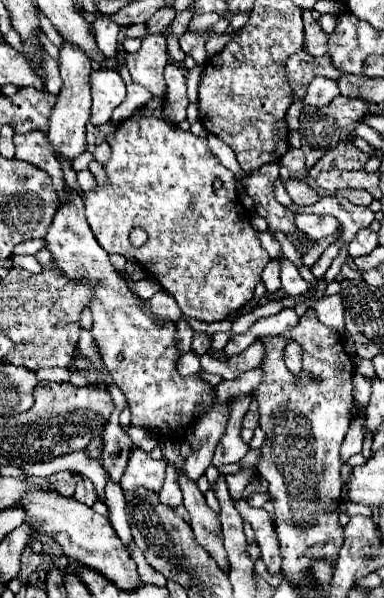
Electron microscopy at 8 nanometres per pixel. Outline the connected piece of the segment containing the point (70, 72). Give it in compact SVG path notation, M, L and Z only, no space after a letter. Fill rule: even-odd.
M62 43L60 47L60 77L64 81L62 91L58 95L58 103L52 111L52 127L48 131L48 139L56 155L64 155L68 161L84 153L86 147L86 125L90 119L90 85L88 75L92 71L88 55L80 51L80 47L72 47L72 43Z

